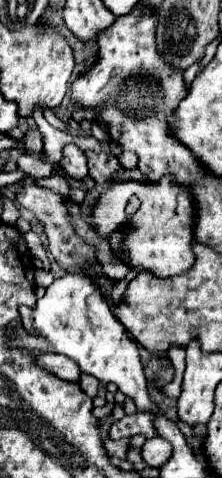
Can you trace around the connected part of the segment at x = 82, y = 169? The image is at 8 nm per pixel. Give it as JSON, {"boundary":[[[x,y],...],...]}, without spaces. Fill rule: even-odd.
{"boundary":[[[66,145],[62,151],[62,161],[60,167],[72,177],[72,179],[82,179],[88,175],[88,165],[86,165],[86,155],[74,145]]]}

